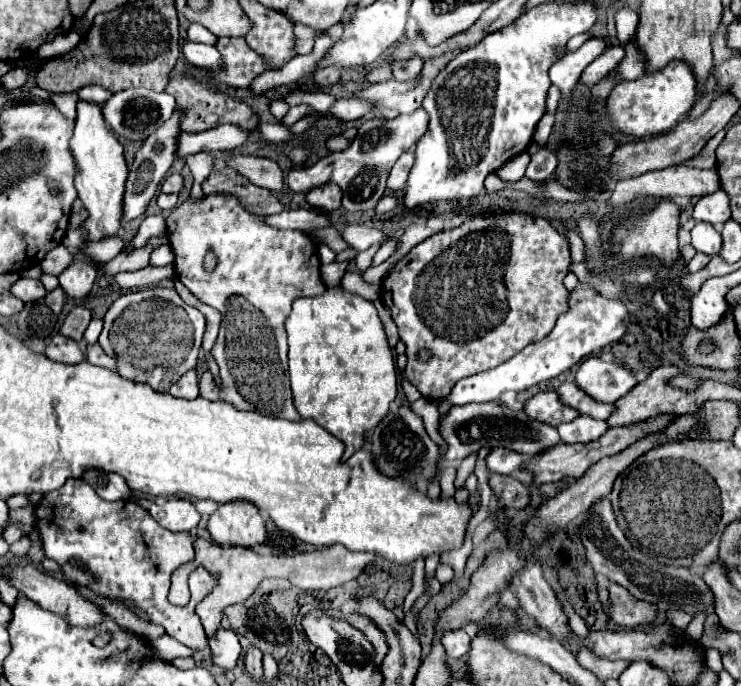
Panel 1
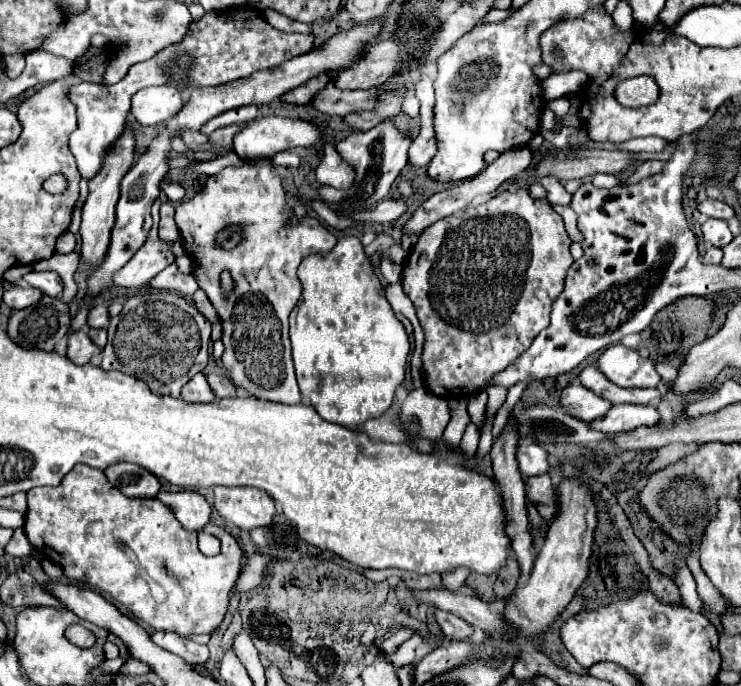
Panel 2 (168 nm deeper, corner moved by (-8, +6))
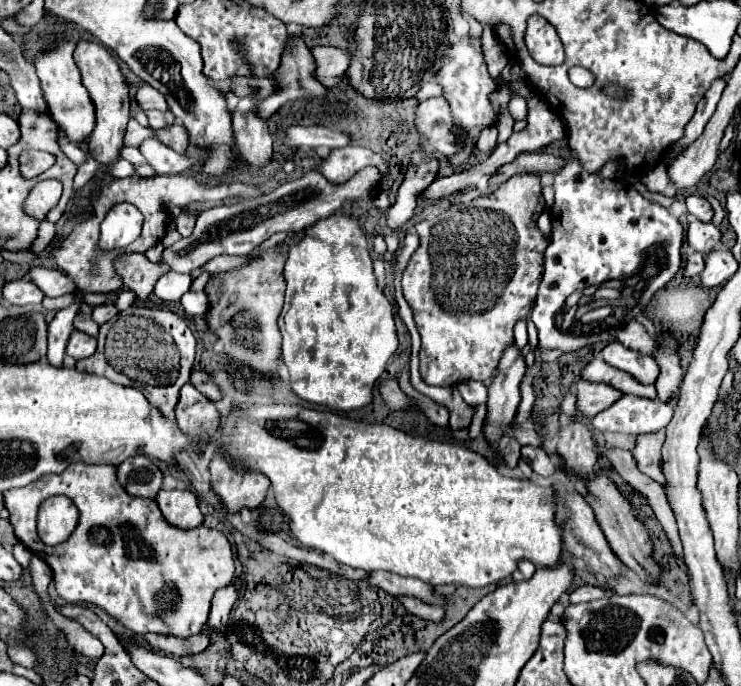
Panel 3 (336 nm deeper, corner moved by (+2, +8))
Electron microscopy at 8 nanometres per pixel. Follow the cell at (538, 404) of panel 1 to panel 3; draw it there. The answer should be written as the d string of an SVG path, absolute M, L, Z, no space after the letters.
M586 380L574 382L574 392L576 392L576 408L582 414L582 418L594 418L598 412L606 410L612 406L622 394L618 390L610 390L606 384L594 384Z

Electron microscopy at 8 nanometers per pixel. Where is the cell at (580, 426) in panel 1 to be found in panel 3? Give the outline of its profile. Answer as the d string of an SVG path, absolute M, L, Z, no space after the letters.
M622 396L610 408L592 418L592 426L600 432L644 434L664 428L672 418L672 406L650 398Z

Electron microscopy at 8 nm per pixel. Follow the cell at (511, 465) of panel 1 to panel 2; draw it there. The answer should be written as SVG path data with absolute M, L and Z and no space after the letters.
M522 442L516 454L516 460L520 464L520 472L524 478L546 474L550 470L548 452L536 442Z

